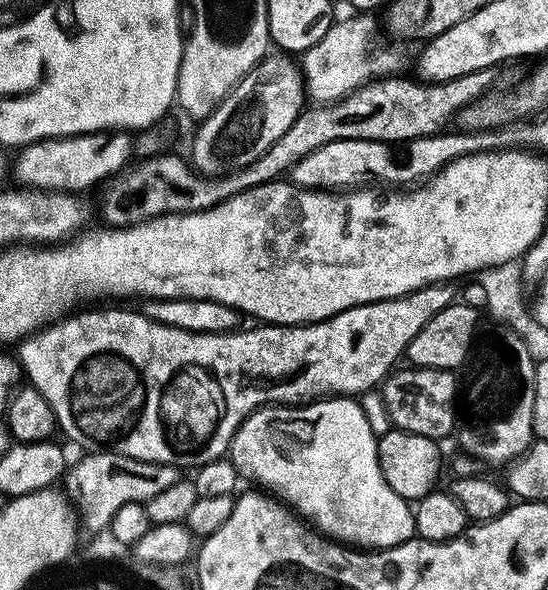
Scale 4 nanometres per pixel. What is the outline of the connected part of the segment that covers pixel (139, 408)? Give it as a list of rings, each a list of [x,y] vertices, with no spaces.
[[[433,284],[430,288],[424,288],[404,296],[398,300],[384,300],[367,306],[359,306],[347,310],[330,320],[324,320],[318,324],[302,324],[300,326],[253,326],[250,332],[236,330],[228,335],[213,335],[211,333],[191,333],[187,330],[175,329],[171,326],[149,320],[140,311],[124,312],[124,307],[113,306],[106,312],[85,312],[74,314],[59,324],[54,324],[27,340],[22,340],[19,345],[19,359],[24,375],[28,383],[47,398],[51,410],[57,419],[58,429],[69,440],[74,440],[81,448],[89,448],[90,453],[100,454],[113,452],[116,456],[126,456],[132,460],[138,460],[144,464],[171,464],[178,469],[196,469],[202,464],[210,464],[216,460],[224,460],[230,455],[230,448],[236,432],[247,422],[253,412],[269,405],[305,405],[310,401],[319,401],[328,397],[352,397],[361,398],[366,392],[380,389],[391,373],[398,367],[397,359],[408,353],[411,342],[430,322],[443,310],[447,310],[454,303],[452,287],[449,284]]]

